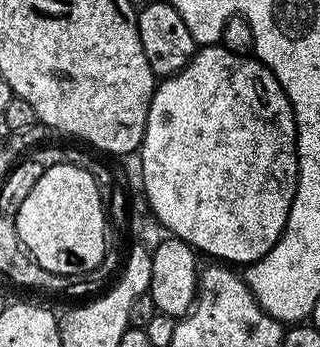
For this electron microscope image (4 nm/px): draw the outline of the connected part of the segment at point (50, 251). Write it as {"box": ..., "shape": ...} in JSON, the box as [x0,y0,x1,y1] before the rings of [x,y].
{"box":[17,161,107,276],"shape":[[[60,161],[46,165],[43,176],[39,176],[39,184],[35,184],[27,200],[23,200],[17,213],[17,231],[19,240],[29,251],[29,256],[43,268],[49,269],[51,273],[89,276],[104,260],[107,249],[105,218],[107,219],[107,207],[91,172],[72,166],[69,162]]]}

